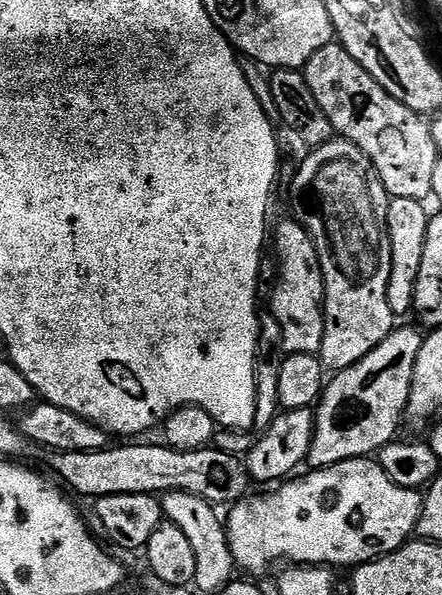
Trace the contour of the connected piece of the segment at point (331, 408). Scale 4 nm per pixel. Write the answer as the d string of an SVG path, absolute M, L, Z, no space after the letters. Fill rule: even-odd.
M417 326L412 327L394 327L389 336L383 338L383 342L379 342L379 346L375 346L375 350L371 350L371 354L367 354L367 358L355 362L355 366L336 373L326 383L325 391L322 392L321 399L315 408L315 430L307 461L310 469L330 468L344 460L372 457L380 452L383 446L394 443L398 439L397 427L400 426L401 419L404 421L407 416L415 362L419 358L423 339L422 329Z

